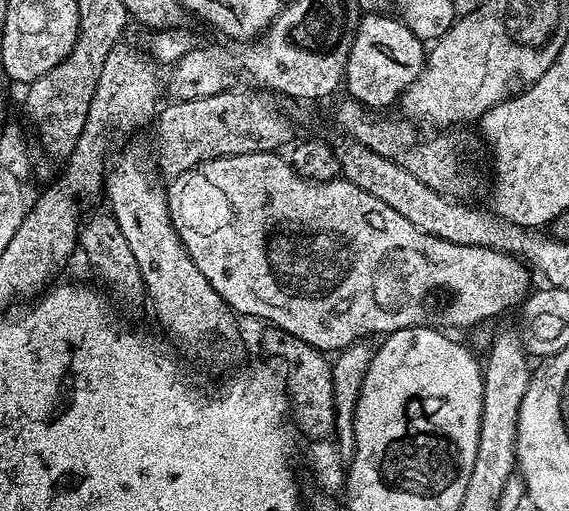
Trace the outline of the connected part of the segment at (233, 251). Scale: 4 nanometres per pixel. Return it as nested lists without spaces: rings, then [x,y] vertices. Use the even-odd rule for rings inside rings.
[[[256,152],[255,154],[235,154],[234,156],[220,156],[214,160],[203,162],[199,166],[195,166],[191,170],[187,170],[183,174],[179,174],[173,179],[170,179],[167,184],[167,195],[169,197],[169,213],[171,214],[171,222],[175,226],[175,230],[179,234],[179,238],[183,242],[183,246],[187,250],[187,254],[191,254],[191,258],[195,262],[195,266],[199,266],[199,274],[203,274],[203,278],[207,278],[207,282],[211,282],[211,286],[215,286],[215,290],[219,294],[219,298],[223,298],[223,302],[227,302],[227,306],[232,308],[238,317],[244,316],[258,316],[261,320],[266,320],[266,325],[278,328],[281,332],[291,334],[295,338],[299,338],[303,342],[307,342],[318,352],[326,354],[336,354],[343,348],[348,348],[350,344],[360,341],[362,338],[369,338],[365,336],[373,336],[376,332],[380,334],[388,334],[395,330],[403,330],[404,328],[411,328],[414,326],[437,326],[440,325],[440,320],[446,324],[444,327],[449,328],[469,328],[472,324],[477,324],[480,320],[487,320],[491,316],[497,316],[500,312],[505,311],[509,304],[514,306],[520,305],[525,297],[531,291],[529,285],[529,276],[531,272],[522,261],[518,260],[516,256],[508,256],[506,252],[499,250],[491,250],[490,248],[480,248],[479,246],[463,246],[455,242],[447,242],[443,238],[435,238],[431,234],[427,234],[423,230],[419,230],[415,226],[411,226],[411,222],[407,222],[407,218],[403,218],[403,214],[398,214],[395,210],[391,210],[391,206],[387,206],[387,202],[379,202],[379,198],[375,198],[375,194],[367,194],[367,190],[359,190],[359,186],[355,186],[351,181],[344,178],[336,178],[329,181],[311,180],[307,177],[300,176],[290,164],[290,161],[283,155],[277,152]],[[432,296],[445,296],[445,305],[441,308],[441,316],[435,309],[429,308],[429,299]]]

